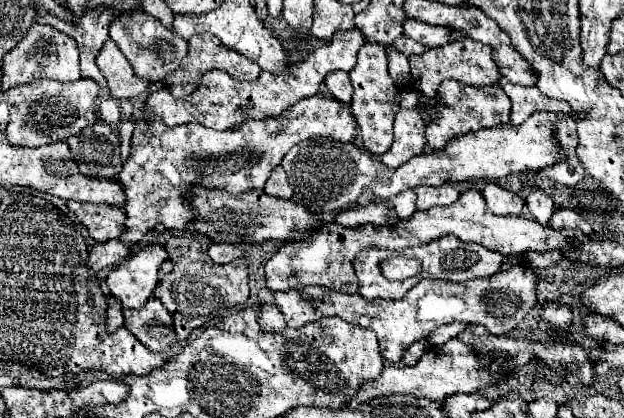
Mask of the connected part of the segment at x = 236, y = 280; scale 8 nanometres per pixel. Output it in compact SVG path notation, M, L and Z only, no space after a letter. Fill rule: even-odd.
M170 236L166 240L166 250L174 264L172 274L156 286L154 294L168 308L174 320L174 332L178 340L190 336L190 330L204 326L208 320L222 314L222 308L242 306L248 300L248 266L244 258L230 264L216 264L210 260L206 246L186 236Z

